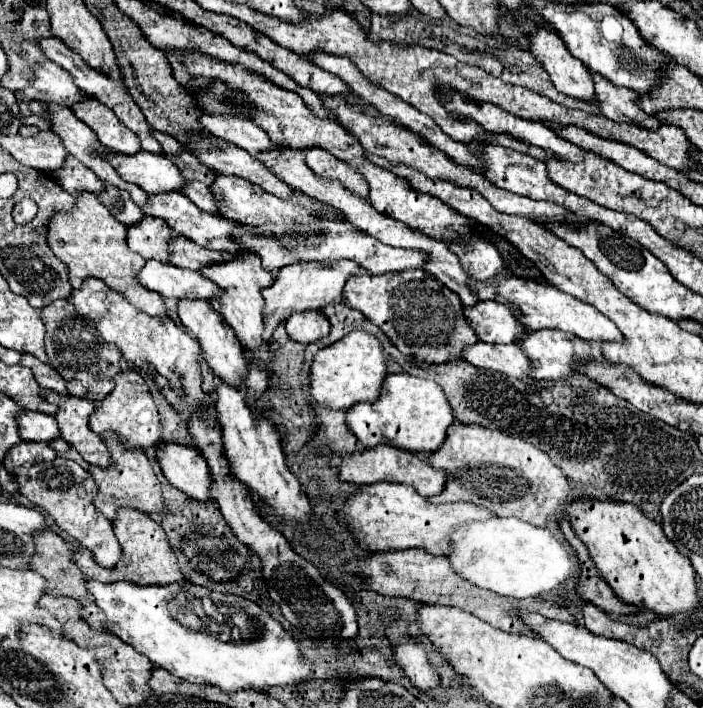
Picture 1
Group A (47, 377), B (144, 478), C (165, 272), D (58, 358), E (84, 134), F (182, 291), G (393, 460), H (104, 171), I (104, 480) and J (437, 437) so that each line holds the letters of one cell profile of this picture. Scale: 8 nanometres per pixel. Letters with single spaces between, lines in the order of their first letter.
A
B I
C F
D
E H
G
J

